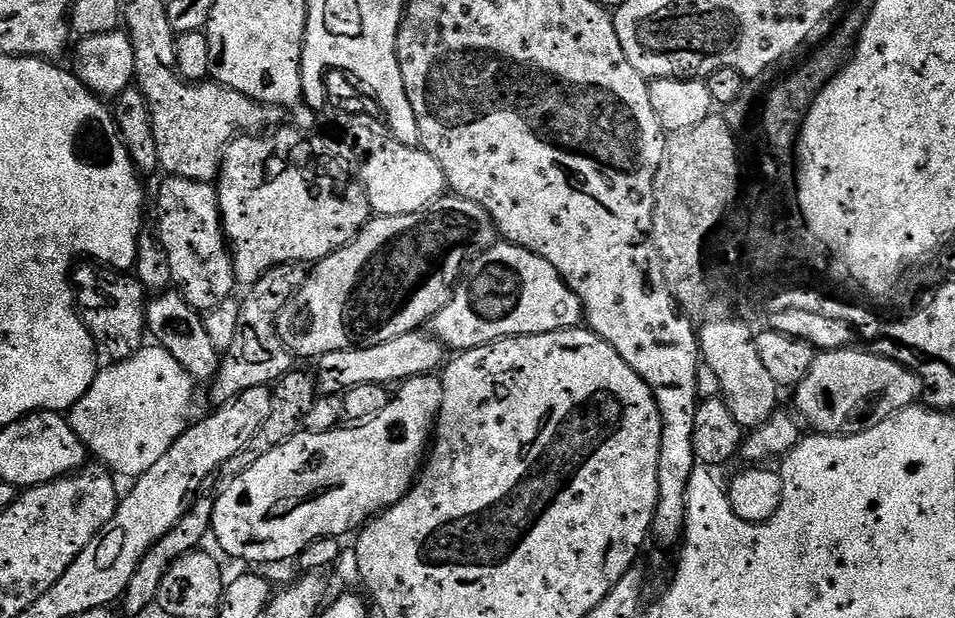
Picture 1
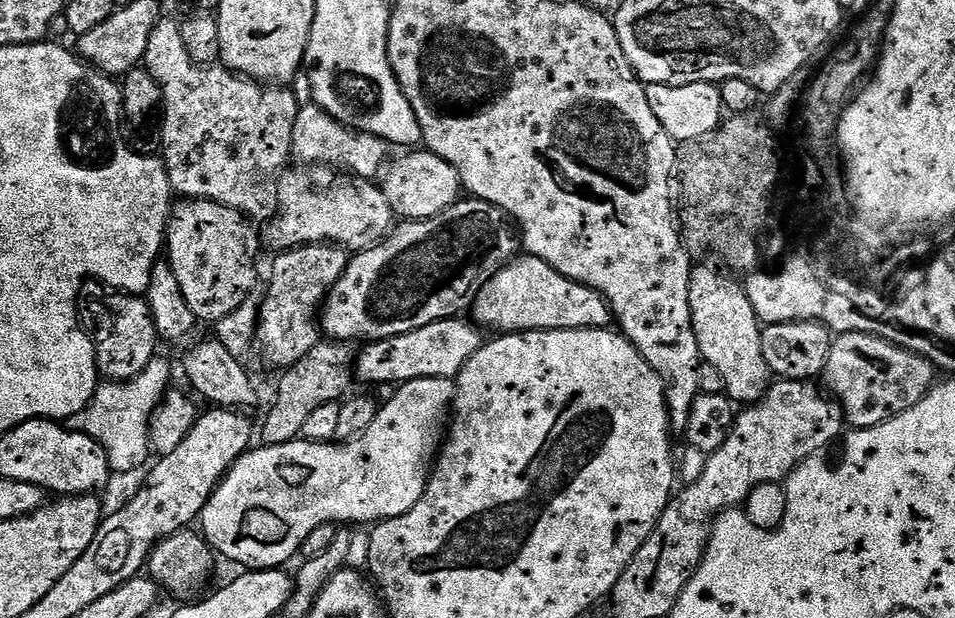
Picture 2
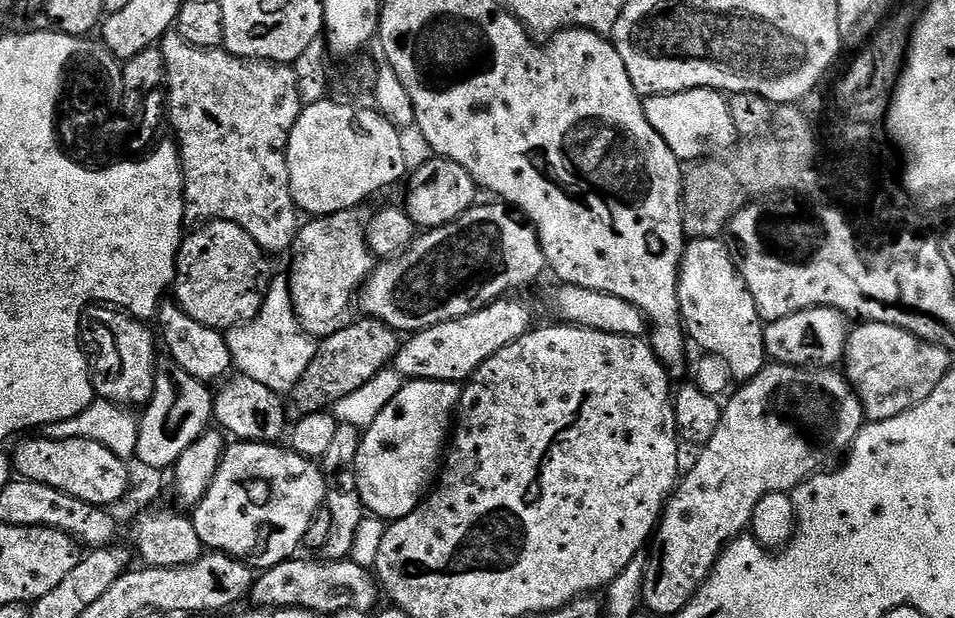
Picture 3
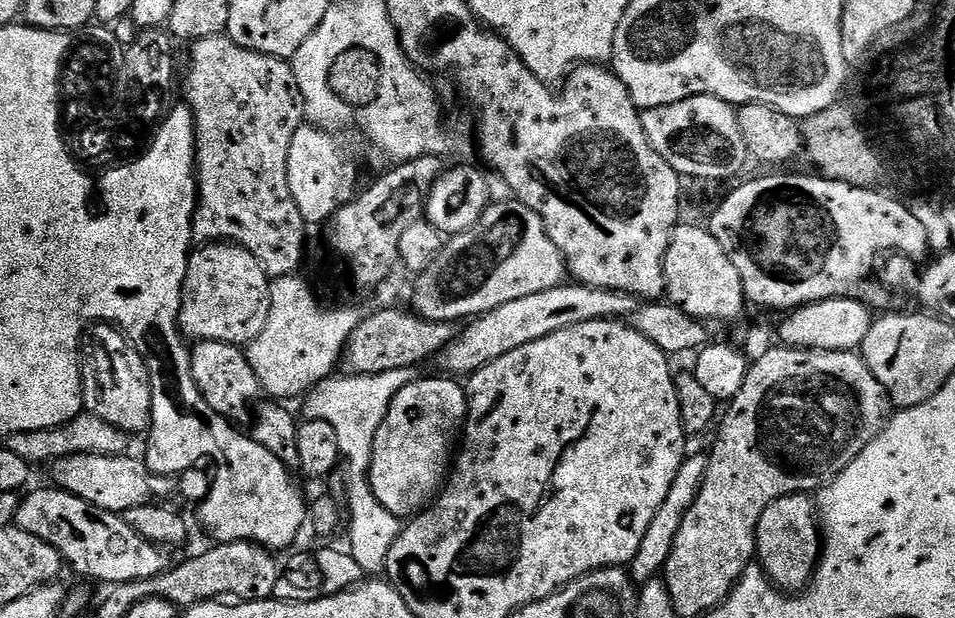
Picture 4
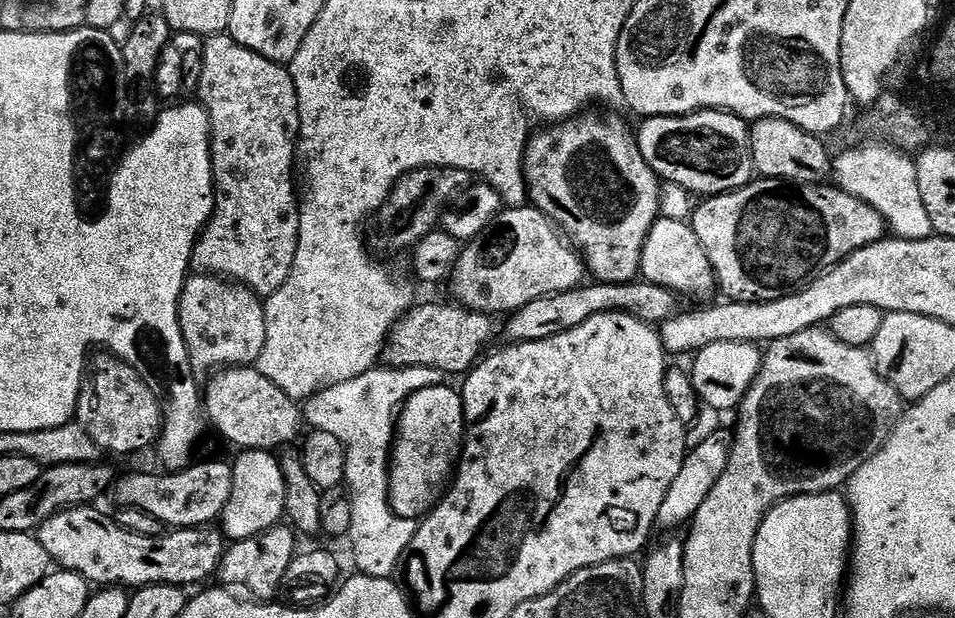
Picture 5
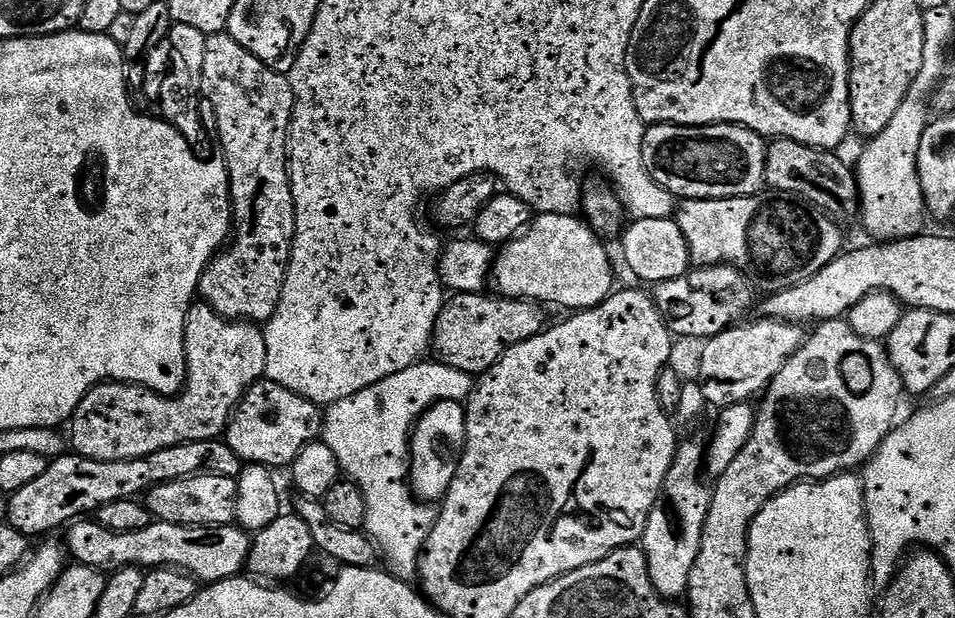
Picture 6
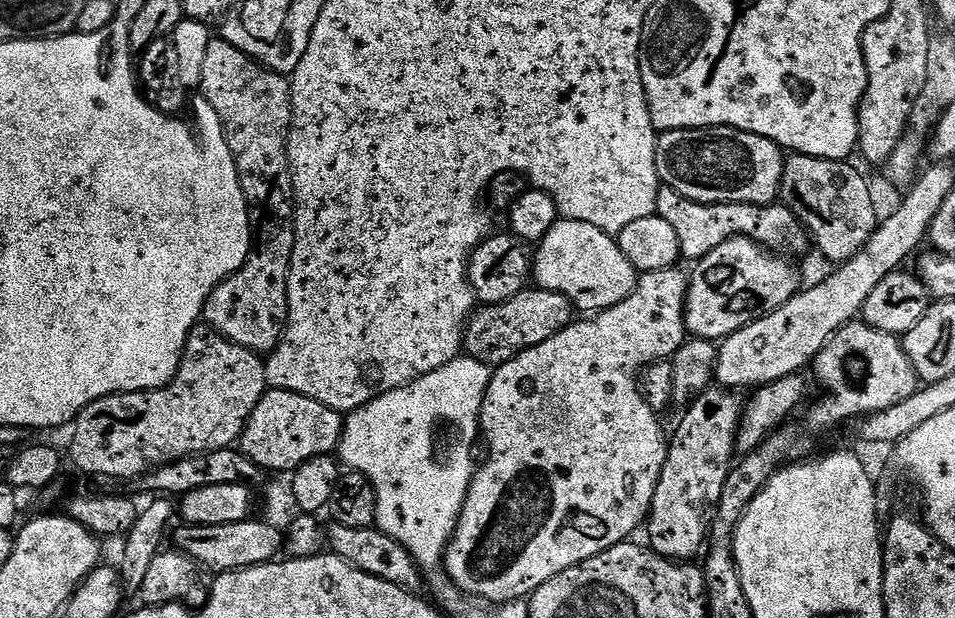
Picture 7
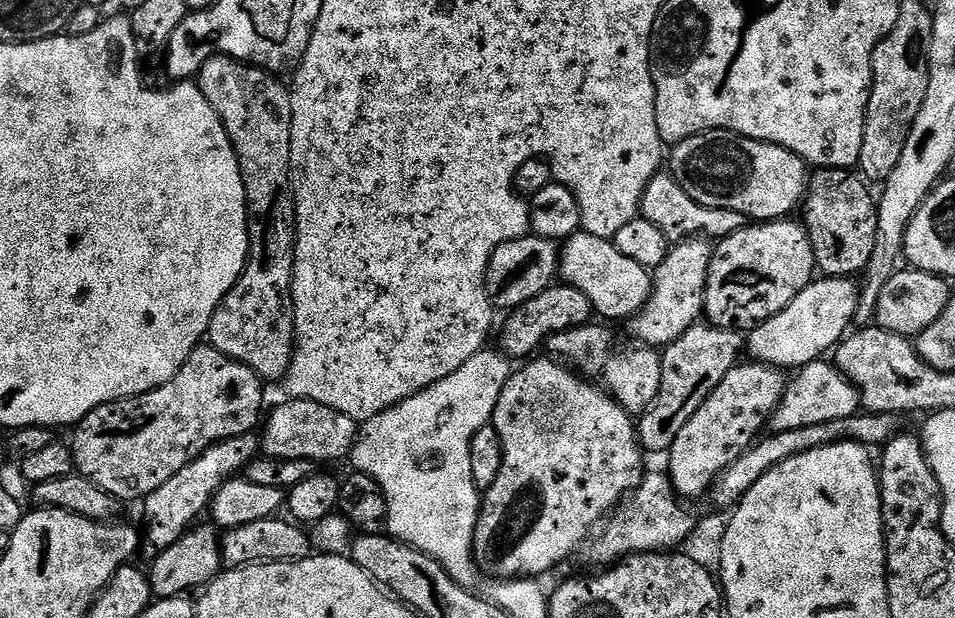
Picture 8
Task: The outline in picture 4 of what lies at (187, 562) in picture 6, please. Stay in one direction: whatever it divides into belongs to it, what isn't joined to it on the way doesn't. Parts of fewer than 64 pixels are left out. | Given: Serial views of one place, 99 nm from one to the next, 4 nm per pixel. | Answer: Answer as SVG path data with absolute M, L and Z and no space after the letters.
M55 486L47 487L48 488L40 488L37 490L37 492L32 492L29 494L29 496L25 495L23 499L21 499L18 510L16 511L16 519L14 521L15 527L20 528L23 530L23 532L30 534L34 538L42 538L42 542L46 542L50 546L54 546L54 550L58 550L61 561L63 561L67 567L69 564L69 566L72 567L78 575L89 576L89 578L92 580L101 580L101 582L104 584L115 586L118 584L133 584L135 580L153 580L153 578L158 574L168 571L170 567L170 561L168 561L167 554L164 553L167 551L165 551L163 547L157 546L147 540L141 540L136 531L134 531L130 526L126 526L123 515L102 510L98 506L94 506L90 502L86 502L82 498L78 498L74 494L64 492L61 488L57 488Z

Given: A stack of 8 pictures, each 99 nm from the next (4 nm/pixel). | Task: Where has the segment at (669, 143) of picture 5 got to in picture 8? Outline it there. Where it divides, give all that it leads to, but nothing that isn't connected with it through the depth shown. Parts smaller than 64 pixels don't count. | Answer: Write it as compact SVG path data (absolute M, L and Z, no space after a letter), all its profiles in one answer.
M699 132L671 145L666 160L672 176L702 206L745 213L752 222L782 220L801 207L810 168L804 159L777 144L751 140L736 132Z

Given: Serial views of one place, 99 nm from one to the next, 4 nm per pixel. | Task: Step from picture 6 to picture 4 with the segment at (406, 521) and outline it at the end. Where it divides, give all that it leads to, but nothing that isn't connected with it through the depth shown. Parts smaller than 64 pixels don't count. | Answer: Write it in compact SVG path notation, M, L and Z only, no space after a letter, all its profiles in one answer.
M399 368L373 376L336 374L317 384L303 397L304 420L325 420L334 426L338 434L338 446L342 457L342 475L346 489L346 528L348 524L348 544L350 555L365 574L380 574L390 554L390 546L398 538L402 527L401 517L390 514L386 506L378 502L368 481L368 471L372 469L372 447L376 441L376 431L388 413L390 402L408 384L418 378L416 368Z

